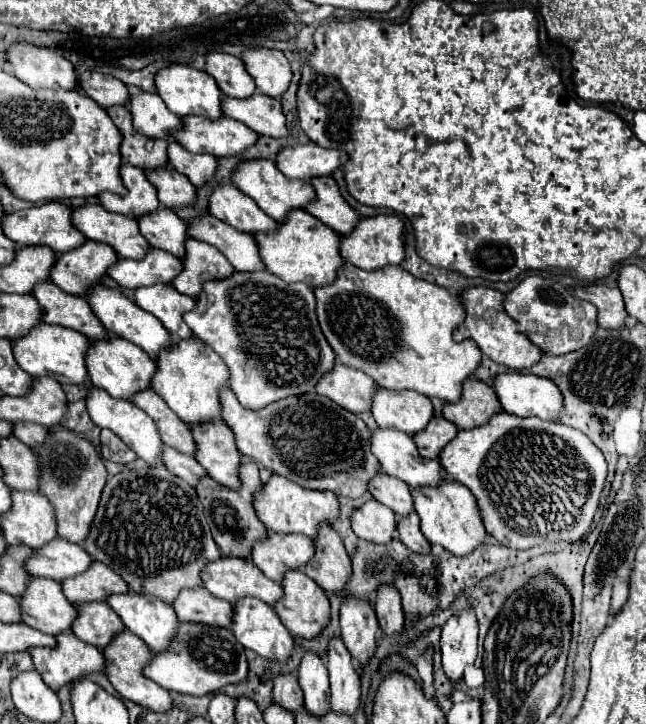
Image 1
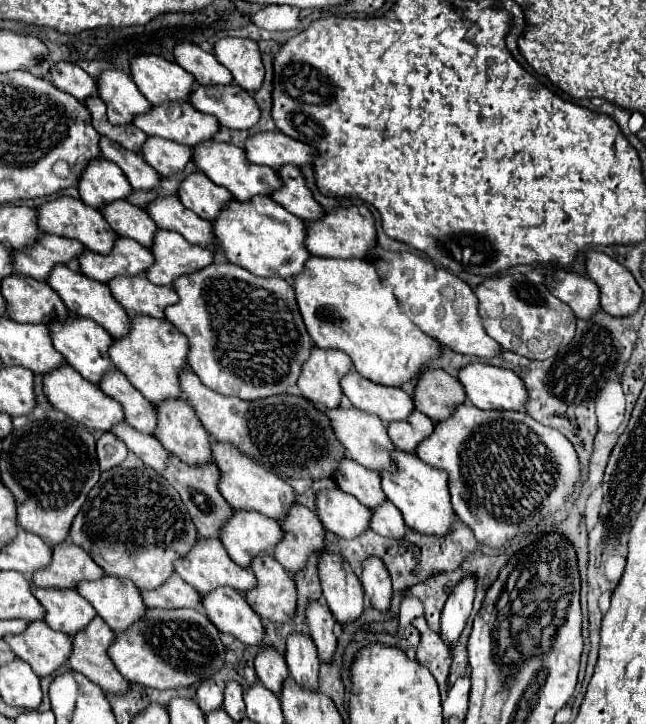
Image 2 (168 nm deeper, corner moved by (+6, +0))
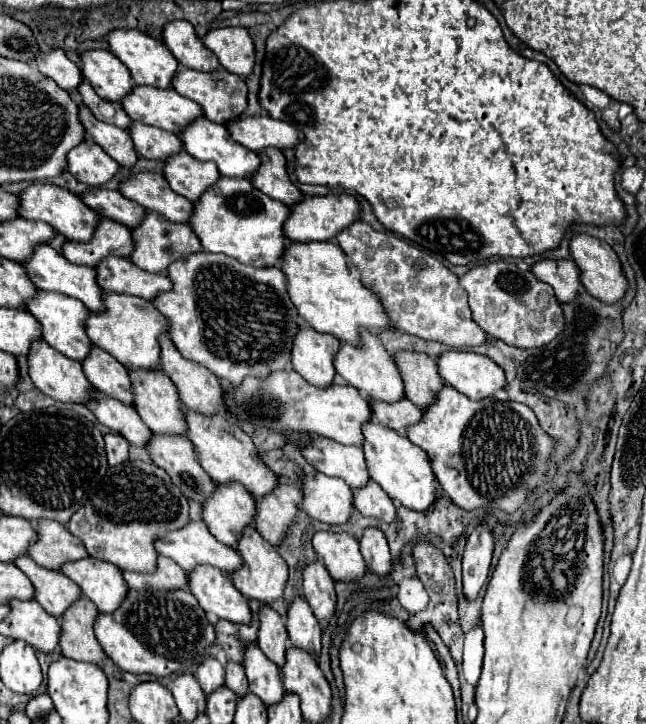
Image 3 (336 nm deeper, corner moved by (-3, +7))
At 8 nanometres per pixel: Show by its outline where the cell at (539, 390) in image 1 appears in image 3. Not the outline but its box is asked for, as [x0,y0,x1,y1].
[436,350,504,400]

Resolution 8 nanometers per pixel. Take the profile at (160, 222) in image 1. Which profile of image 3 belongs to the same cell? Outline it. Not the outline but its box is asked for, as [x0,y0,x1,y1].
[80,188,144,228]

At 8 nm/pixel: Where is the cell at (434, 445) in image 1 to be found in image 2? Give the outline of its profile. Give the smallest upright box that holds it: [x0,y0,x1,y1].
[387,411,435,453]

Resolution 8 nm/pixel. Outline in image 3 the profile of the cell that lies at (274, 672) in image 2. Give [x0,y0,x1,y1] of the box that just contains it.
[258,606,288,666]

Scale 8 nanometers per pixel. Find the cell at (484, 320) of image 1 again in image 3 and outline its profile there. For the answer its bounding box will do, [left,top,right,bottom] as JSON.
[334,220,486,348]

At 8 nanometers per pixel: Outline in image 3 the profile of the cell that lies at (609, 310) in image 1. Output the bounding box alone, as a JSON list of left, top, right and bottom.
[530,258,580,302]

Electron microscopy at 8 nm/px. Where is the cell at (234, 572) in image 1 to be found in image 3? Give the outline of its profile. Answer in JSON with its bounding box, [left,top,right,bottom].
[154,522,240,572]

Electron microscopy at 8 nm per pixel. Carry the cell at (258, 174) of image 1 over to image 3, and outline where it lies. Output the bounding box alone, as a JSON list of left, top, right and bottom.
[178,116,260,178]

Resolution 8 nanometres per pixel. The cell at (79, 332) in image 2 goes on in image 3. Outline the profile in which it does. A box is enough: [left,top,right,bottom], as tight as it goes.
[24,290,92,362]

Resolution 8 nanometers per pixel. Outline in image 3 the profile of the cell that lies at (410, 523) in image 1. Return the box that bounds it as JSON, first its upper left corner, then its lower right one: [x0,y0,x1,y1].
[354,480,396,522]

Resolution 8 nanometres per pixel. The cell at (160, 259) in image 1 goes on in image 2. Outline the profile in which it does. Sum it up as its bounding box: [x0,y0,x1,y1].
[79,237,155,283]

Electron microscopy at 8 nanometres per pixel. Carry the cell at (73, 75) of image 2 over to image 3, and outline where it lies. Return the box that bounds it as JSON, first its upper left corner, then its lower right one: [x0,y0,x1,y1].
[34,48,82,92]

